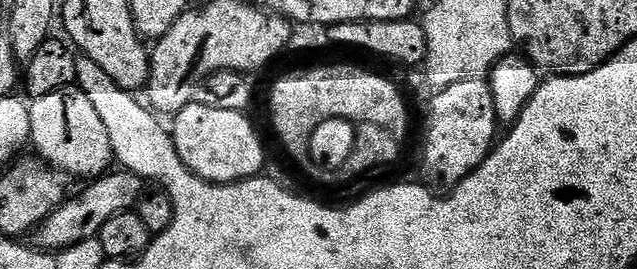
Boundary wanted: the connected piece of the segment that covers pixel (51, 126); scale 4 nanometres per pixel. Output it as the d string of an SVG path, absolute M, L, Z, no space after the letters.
M79 87L59 89L50 95L35 98L28 110L32 128L31 148L41 161L47 161L57 173L69 178L95 179L113 168L110 134L102 124L102 115L98 115L98 110Z

